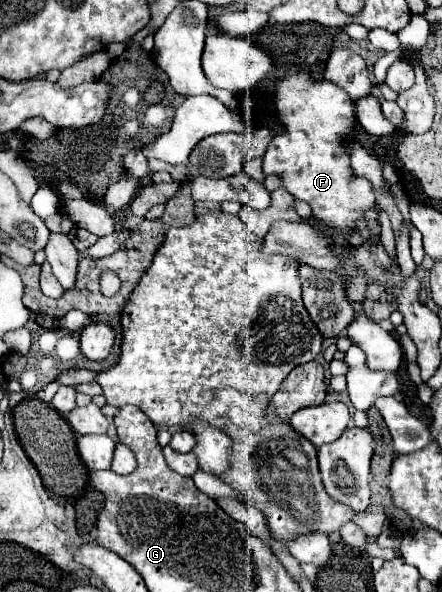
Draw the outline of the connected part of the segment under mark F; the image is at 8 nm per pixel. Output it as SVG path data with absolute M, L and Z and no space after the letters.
M287 74L275 88L279 120L285 126L283 136L275 136L263 156L265 174L279 174L283 186L313 208L313 216L333 228L337 254L349 242L349 234L363 224L363 212L375 208L371 182L353 174L345 140L355 126L355 104L331 82L313 82L309 74Z

